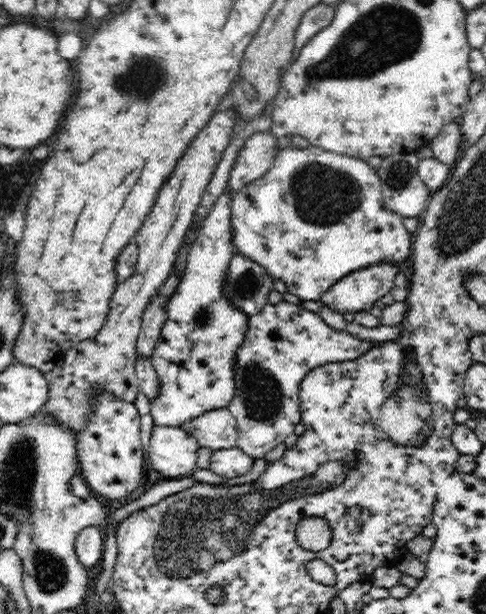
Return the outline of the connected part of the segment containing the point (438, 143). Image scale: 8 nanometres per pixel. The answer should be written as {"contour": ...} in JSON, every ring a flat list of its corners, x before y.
{"contour":[[458,121,444,125,435,136,435,139,428,142,434,153,434,157,449,166,454,166,455,161,461,155,461,142,463,134,461,133,460,123]]}

